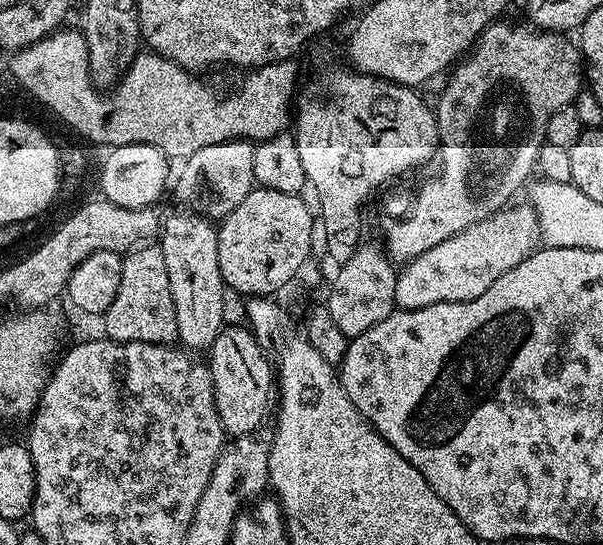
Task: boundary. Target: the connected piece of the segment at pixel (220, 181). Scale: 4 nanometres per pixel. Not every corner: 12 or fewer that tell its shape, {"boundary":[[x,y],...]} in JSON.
{"boundary":[[248,139],[184,159],[181,198],[224,218],[255,187]]}

